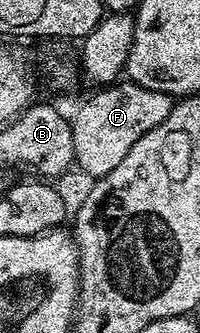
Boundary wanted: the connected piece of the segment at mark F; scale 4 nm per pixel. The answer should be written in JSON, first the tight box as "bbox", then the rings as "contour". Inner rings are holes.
{"bbox":[71,82,175,178],"contour":[[[114,82],[108,86],[101,86],[90,100],[85,100],[77,108],[77,113],[72,113],[71,123],[73,125],[73,158],[76,167],[82,168],[89,175],[89,178],[100,178],[111,174],[123,158],[127,158],[127,153],[131,151],[131,146],[147,134],[147,130],[155,130],[167,114],[171,114],[175,103],[174,97],[163,94],[159,90],[147,90],[147,86],[139,86],[132,82]]]}

